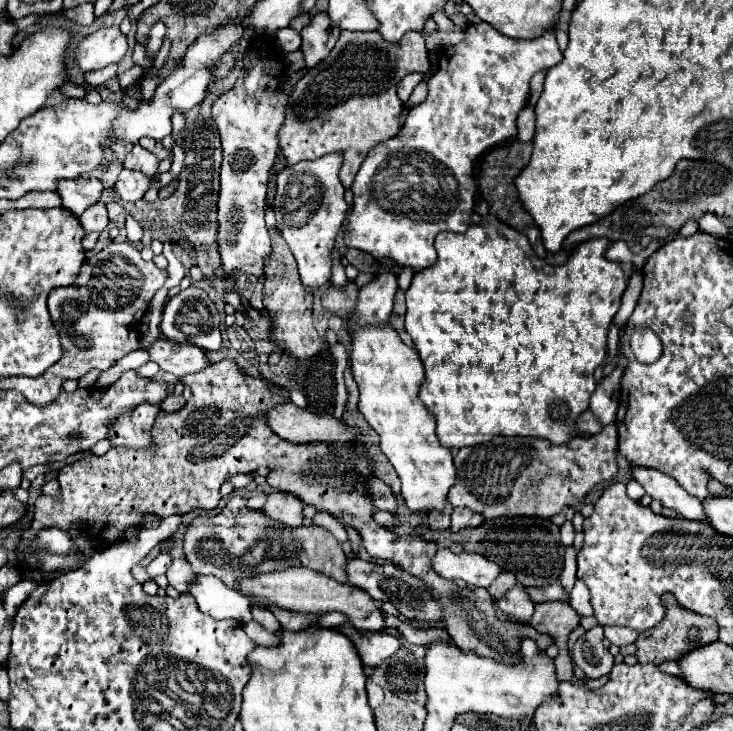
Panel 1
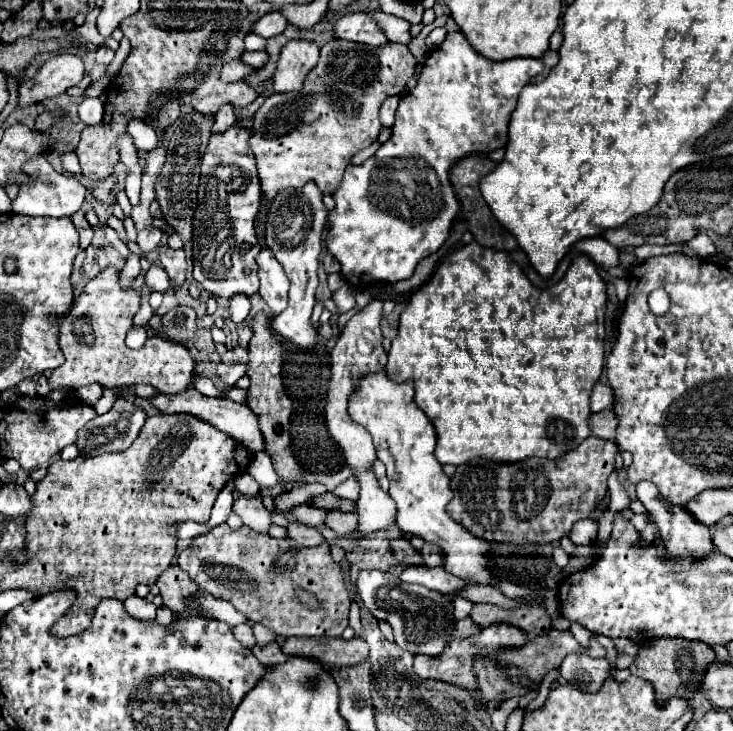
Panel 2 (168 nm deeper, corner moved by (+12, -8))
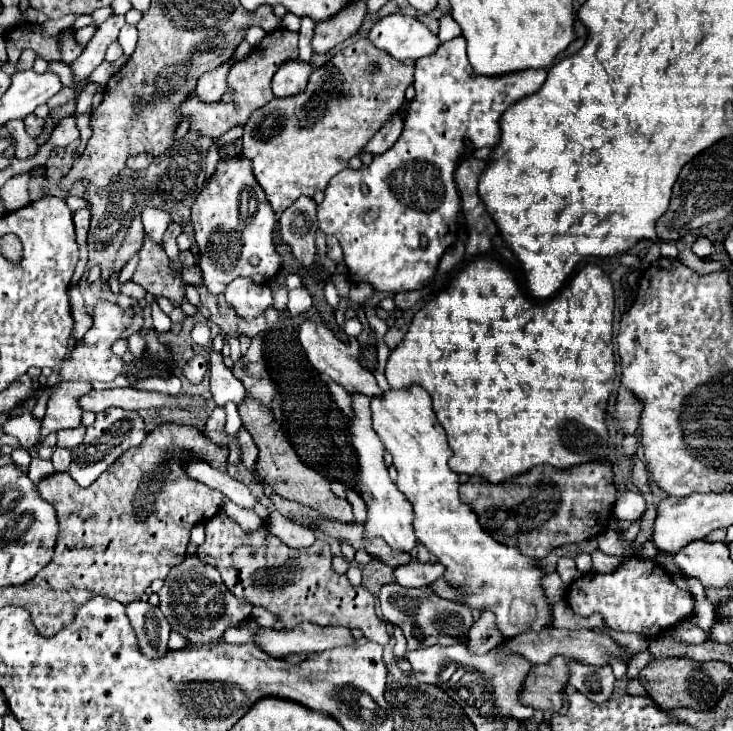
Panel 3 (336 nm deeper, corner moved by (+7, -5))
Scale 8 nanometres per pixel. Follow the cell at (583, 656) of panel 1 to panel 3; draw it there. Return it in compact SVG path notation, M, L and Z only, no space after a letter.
M569 660L571 678L569 684L585 694L593 702L607 702L613 694L615 676L611 666L589 666L589 664L577 664Z

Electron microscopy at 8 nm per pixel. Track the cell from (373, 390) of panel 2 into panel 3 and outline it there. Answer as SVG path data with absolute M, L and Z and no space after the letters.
M411 386L407 390L389 390L383 394L383 398L371 400L371 412L373 412L373 430L381 438L383 446L391 452L393 466L399 472L397 488L413 504L415 536L445 566L443 578L451 588L455 588L461 594L459 602L471 610L479 610L479 612L491 610L495 614L495 622L503 638L517 636L527 630L541 632L541 628L551 626L553 610L541 586L541 580L545 576L541 568L535 568L535 560L523 556L517 548L503 546L497 540L493 540L489 534L485 534L477 520L477 514L467 504L461 502L459 478L447 464L449 458L453 456L453 450L449 448L447 436L431 410L431 398L427 396L427 392L419 386Z

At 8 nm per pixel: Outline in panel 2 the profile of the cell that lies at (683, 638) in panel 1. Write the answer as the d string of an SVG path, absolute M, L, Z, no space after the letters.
M656 637L648 639L648 645L640 647L634 663L630 665L630 673L650 681L656 689L658 701L664 701L674 695L690 699L698 691L702 673L712 661L716 661L714 649L708 647L704 641L680 639L680 637Z

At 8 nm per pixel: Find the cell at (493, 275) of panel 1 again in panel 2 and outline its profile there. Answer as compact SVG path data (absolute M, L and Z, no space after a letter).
M472 241L472 243L464 245L462 249L454 251L452 255L448 255L436 267L436 271L428 277L428 281L410 295L408 305L404 307L400 321L398 321L398 335L392 341L392 347L388 351L386 369L394 379L414 383L414 391L416 391L414 401L426 413L426 417L432 421L432 425L436 429L436 435L438 435L436 459L442 465L444 463L462 465L474 457L488 457L488 459L504 461L504 463L514 463L514 461L522 461L528 457L558 459L562 453L576 449L590 435L590 429L588 429L590 393L592 393L592 387L598 381L598 377L602 373L602 365L604 365L604 315L606 315L606 303L608 303L606 281L600 277L596 265L586 255L580 255L570 263L566 281L568 281L566 285L570 287L570 299L566 299L568 305L562 303L560 295L536 289L506 251L482 247L480 243Z

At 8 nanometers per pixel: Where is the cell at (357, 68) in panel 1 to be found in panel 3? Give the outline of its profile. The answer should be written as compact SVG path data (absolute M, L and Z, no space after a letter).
M361 38L337 52L333 60L315 70L309 78L307 90L291 98L273 98L267 106L255 110L245 124L239 156L251 160L253 176L267 194L269 204L277 214L287 210L299 196L313 196L325 190L329 180L339 174L349 158L357 156L361 148L379 132L379 128L401 110L405 90L413 82L413 64L405 64L389 56L385 50L375 48L367 38Z

